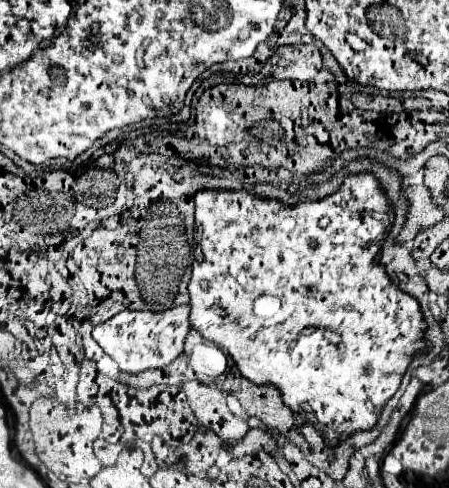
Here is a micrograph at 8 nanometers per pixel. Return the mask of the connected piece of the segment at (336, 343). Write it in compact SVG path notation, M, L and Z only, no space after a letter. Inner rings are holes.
M362 172L362 174L350 174L344 178L342 186L338 192L316 200L316 202L298 202L294 206L284 204L280 200L272 198L260 198L252 192L236 192L236 190L198 190L196 192L196 224L200 224L202 238L200 238L200 248L202 248L202 262L194 262L192 266L192 278L188 284L190 292L190 326L202 334L204 340L210 340L224 350L228 350L230 358L238 366L240 374L248 378L254 384L270 384L276 386L282 394L282 402L294 412L294 428L302 426L302 414L306 414L306 404L310 406L310 412L318 424L330 428L332 432L322 432L324 442L328 446L338 446L344 442L348 436L352 436L358 430L370 430L378 422L386 402L396 394L400 388L402 376L414 356L426 354L428 346L424 340L426 334L426 320L420 310L420 304L416 298L410 294L402 292L392 278L386 272L386 266L378 262L382 244L390 232L392 220L394 220L394 208L388 202L386 190L380 186L378 178L372 172ZM304 328L310 328L306 334L301 334Z

